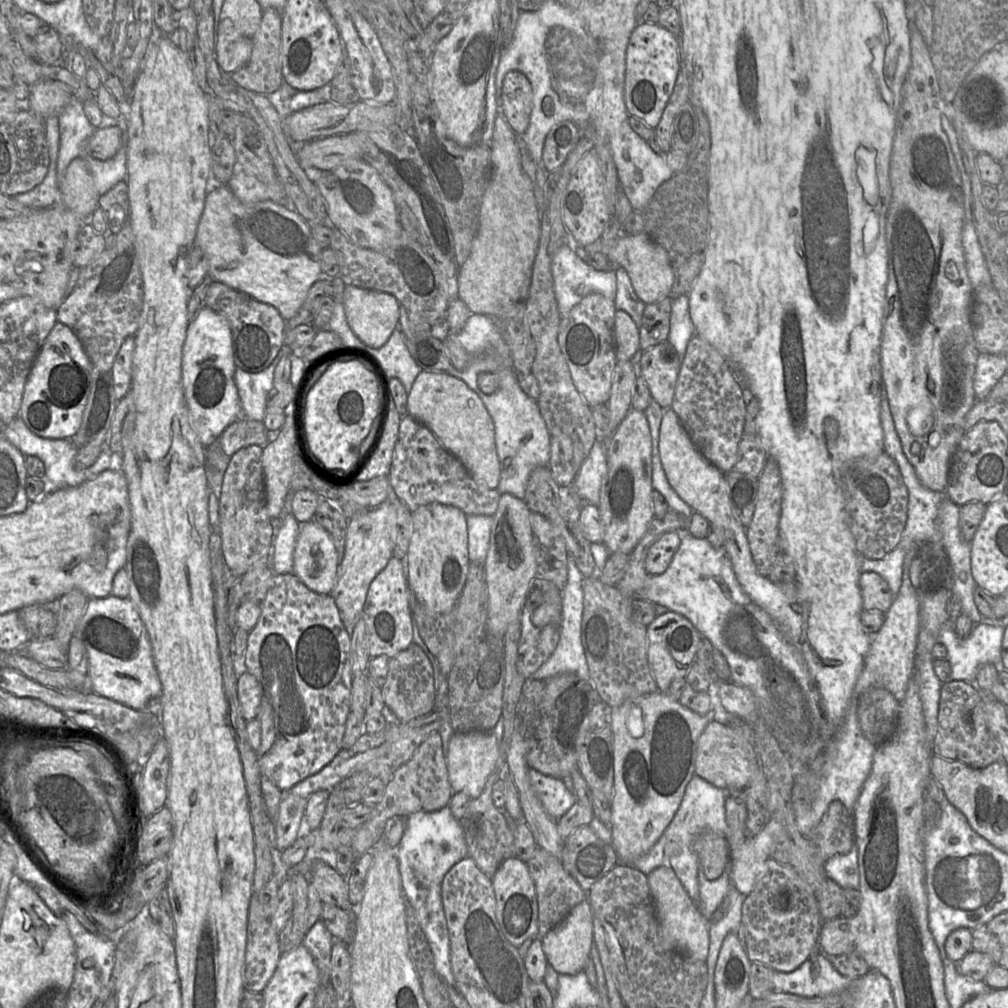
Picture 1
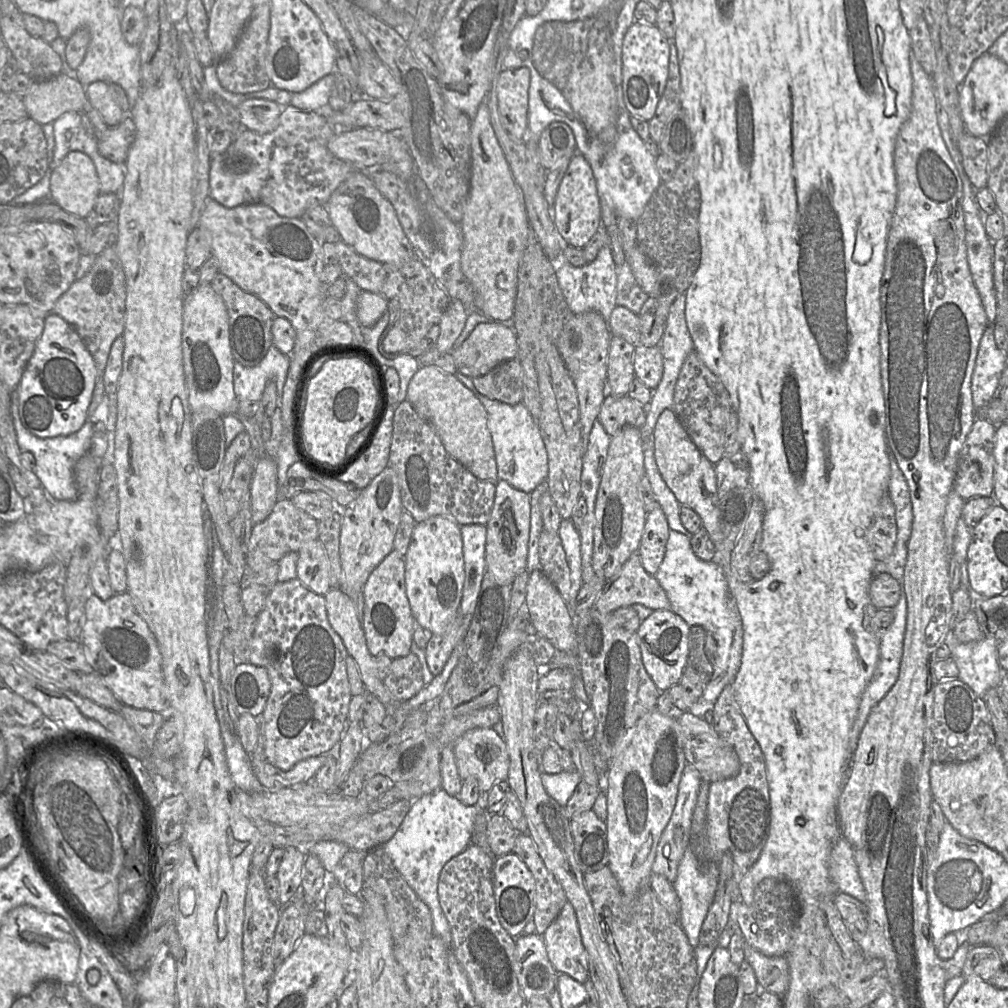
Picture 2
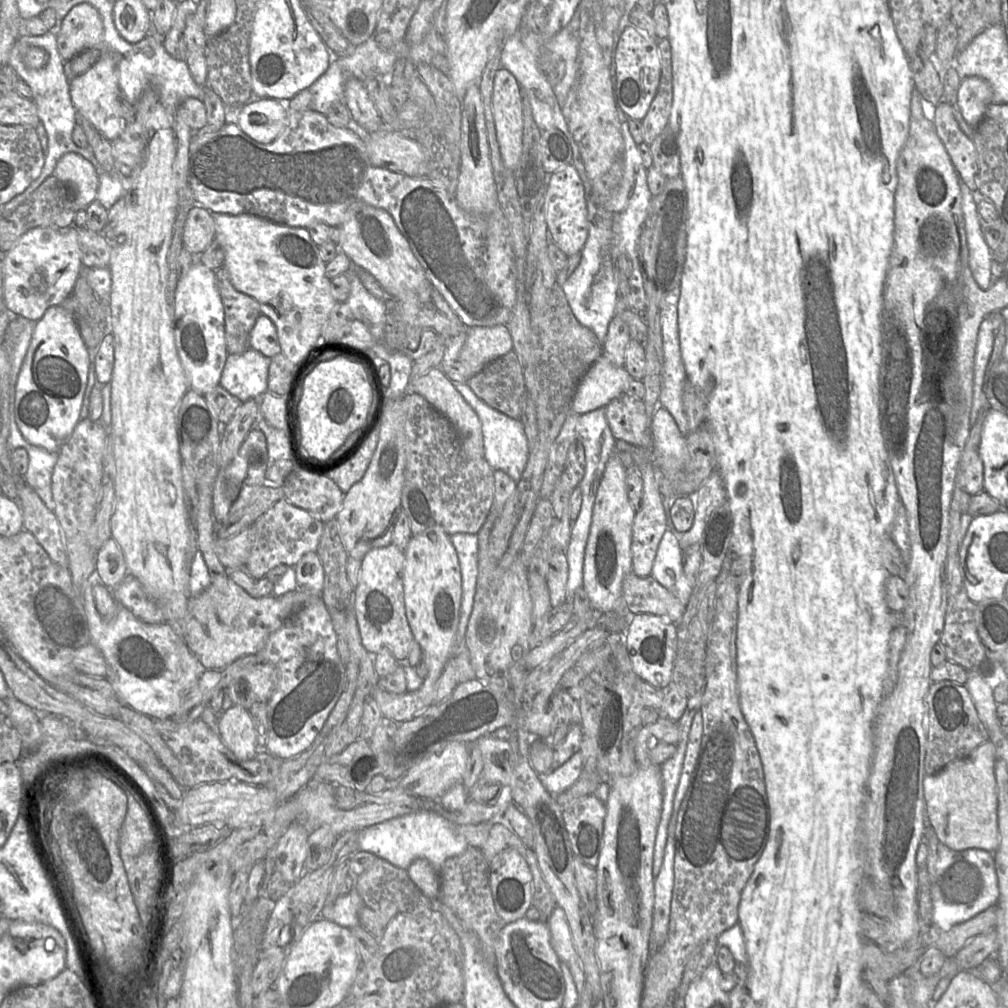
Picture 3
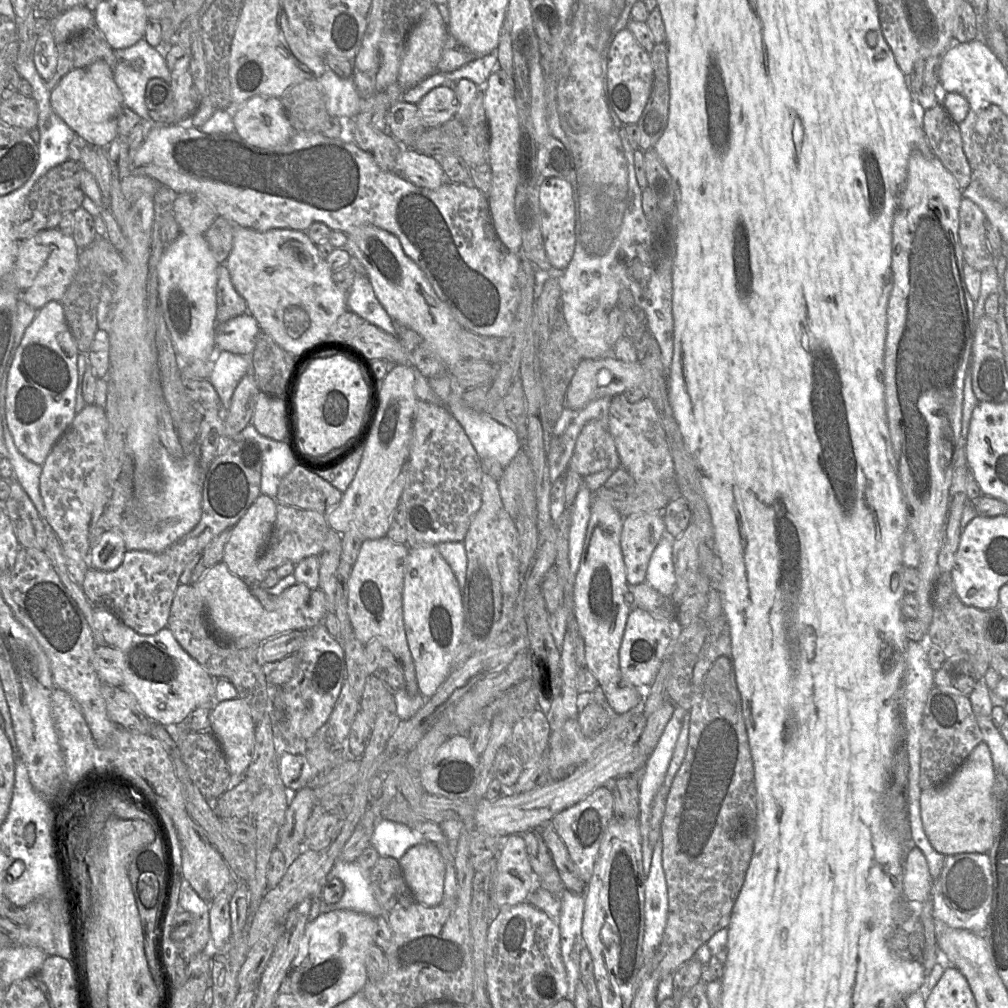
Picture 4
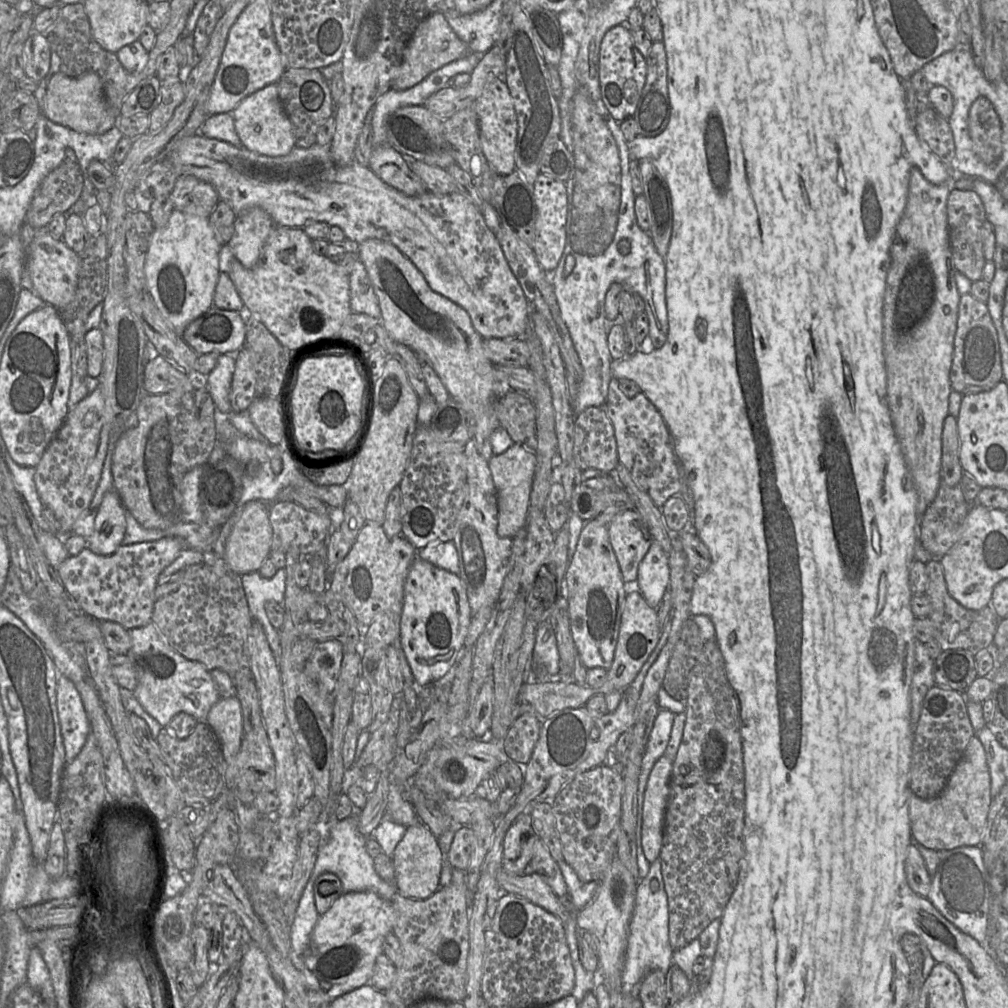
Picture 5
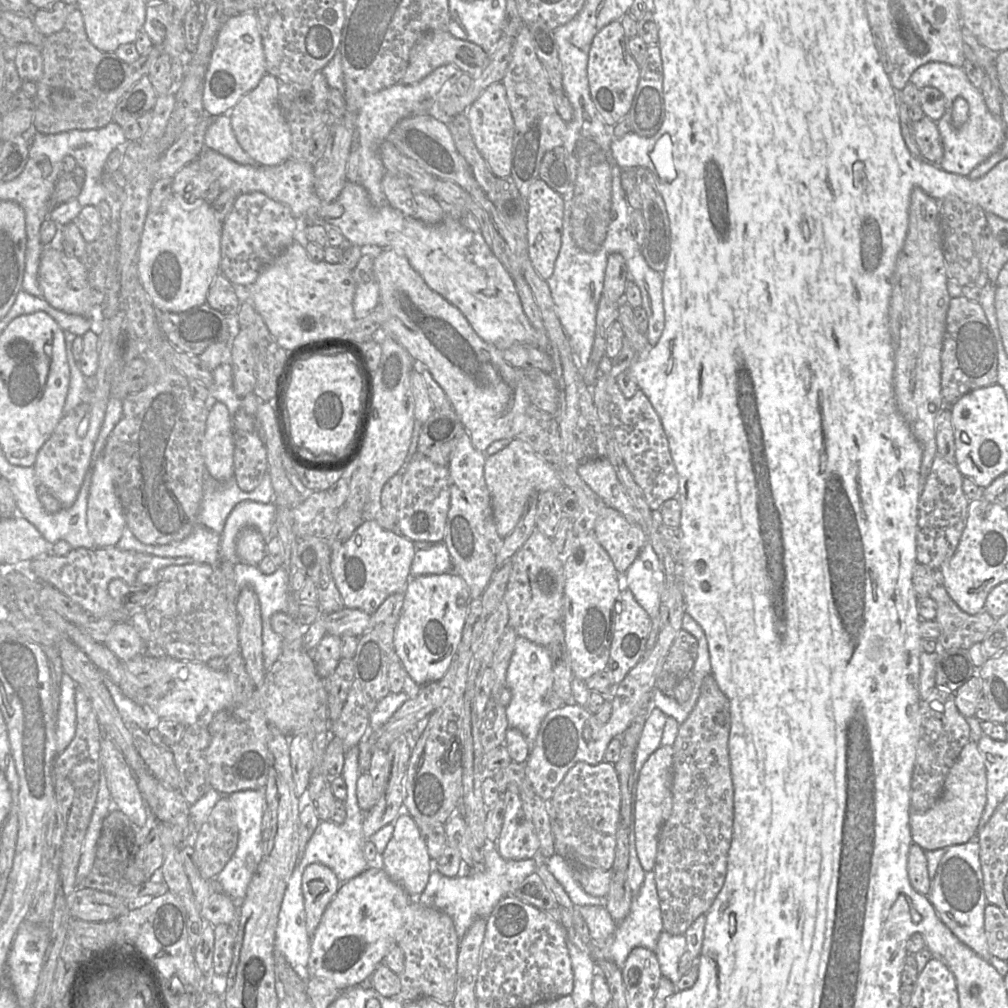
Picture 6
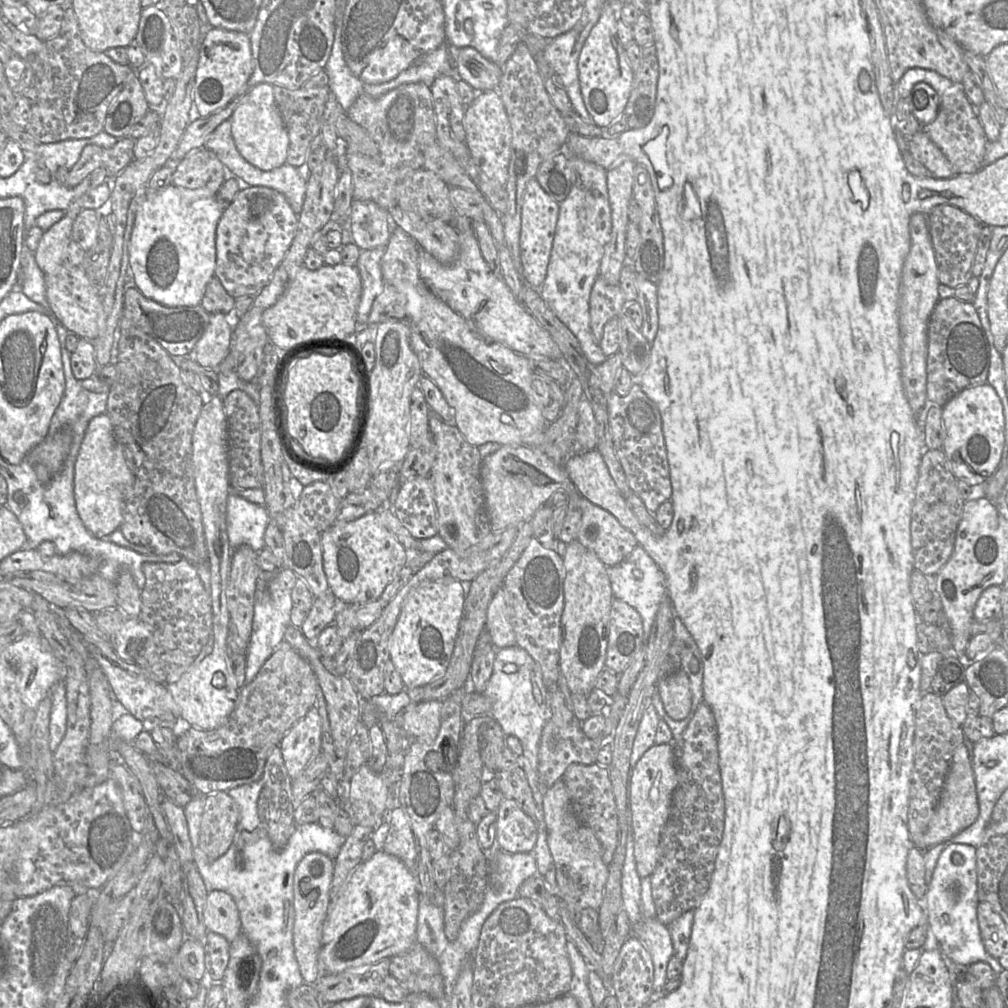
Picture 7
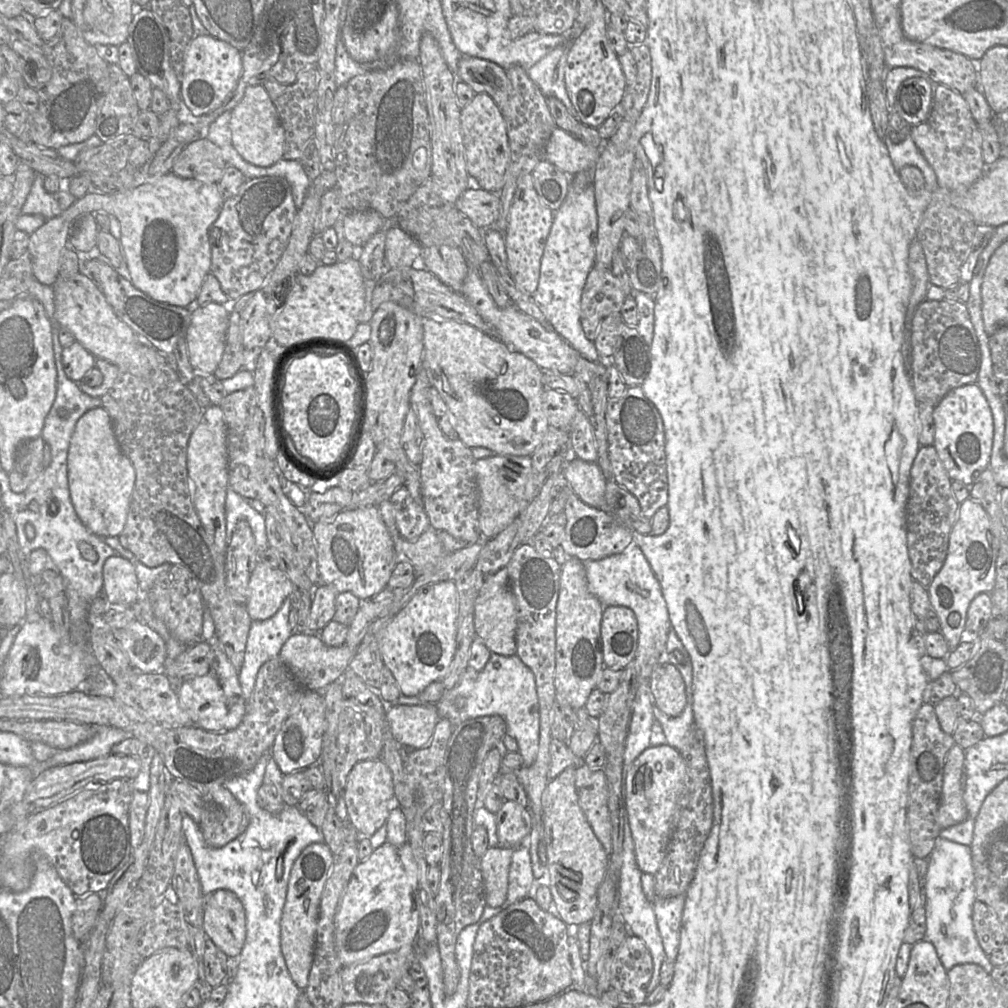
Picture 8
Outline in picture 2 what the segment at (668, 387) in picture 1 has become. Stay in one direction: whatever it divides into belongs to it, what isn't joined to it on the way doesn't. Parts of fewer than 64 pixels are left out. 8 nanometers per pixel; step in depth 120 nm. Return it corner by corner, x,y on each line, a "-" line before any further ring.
635,345
633,360
635,376
652,391
656,389
663,375
663,355
660,346

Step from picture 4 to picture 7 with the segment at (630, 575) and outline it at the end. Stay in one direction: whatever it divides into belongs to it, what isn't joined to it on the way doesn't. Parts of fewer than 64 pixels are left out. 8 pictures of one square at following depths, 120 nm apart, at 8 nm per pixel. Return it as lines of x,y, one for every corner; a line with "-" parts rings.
580,497
581,527
577,541
593,551
607,566
621,563
639,545
636,537
610,512

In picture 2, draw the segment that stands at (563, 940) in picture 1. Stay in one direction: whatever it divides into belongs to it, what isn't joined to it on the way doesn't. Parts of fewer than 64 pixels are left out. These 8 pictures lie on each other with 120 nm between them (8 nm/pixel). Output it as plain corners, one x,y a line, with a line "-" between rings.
569,902
563,906
557,918
548,926
543,939
548,959
556,972
567,974
584,984
589,978
587,953
582,943
575,910

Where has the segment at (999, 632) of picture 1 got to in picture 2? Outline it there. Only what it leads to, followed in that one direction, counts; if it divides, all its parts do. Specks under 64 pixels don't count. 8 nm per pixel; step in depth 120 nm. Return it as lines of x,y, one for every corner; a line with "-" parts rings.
951,630
944,644
950,649
950,657
958,667
958,679
965,683
977,696
983,697
989,689
999,688
1004,671
997,660
997,641
984,637
976,642
959,643

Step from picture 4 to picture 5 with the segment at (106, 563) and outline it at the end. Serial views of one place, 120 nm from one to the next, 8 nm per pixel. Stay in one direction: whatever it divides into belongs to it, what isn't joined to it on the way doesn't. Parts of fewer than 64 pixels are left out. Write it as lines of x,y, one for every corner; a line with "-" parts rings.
115,490
105,493
87,547
95,554
110,556
121,546
126,533
126,509

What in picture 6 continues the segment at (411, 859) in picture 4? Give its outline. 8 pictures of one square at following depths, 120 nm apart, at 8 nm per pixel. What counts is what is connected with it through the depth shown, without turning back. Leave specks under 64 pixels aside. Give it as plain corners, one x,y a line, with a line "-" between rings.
401,806
395,821
393,835
377,865
382,866
388,877
400,885
410,897
417,899
429,881
435,860
429,856
426,842
405,806

